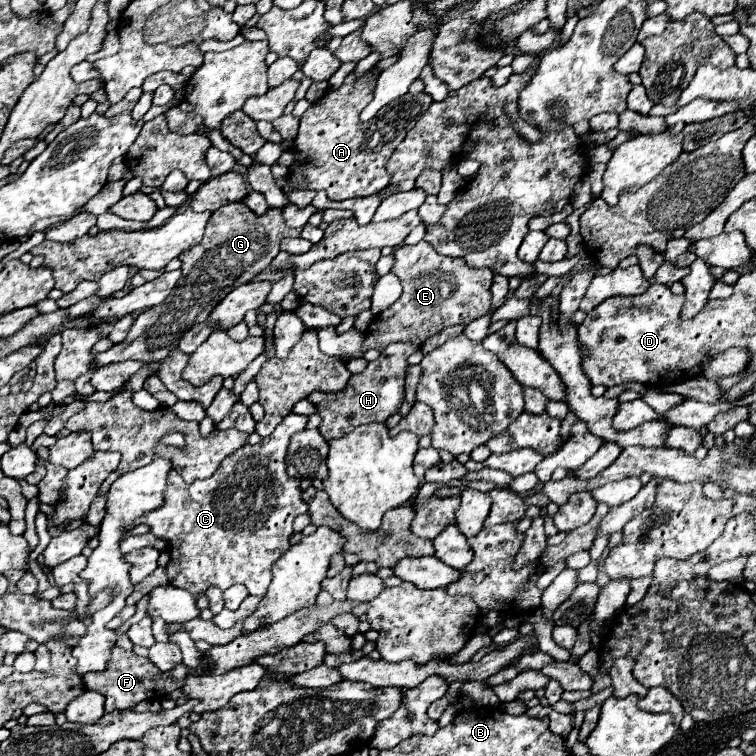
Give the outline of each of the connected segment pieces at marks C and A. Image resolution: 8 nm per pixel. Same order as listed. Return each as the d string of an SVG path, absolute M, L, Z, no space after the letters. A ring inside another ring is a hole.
M290 412L290 414L276 426L276 430L274 430L268 438L262 438L262 442L256 444L256 446L250 446L250 444L242 446L242 448L236 450L232 456L224 458L224 462L220 464L220 468L216 470L216 474L214 474L212 478L206 478L206 480L200 480L200 482L196 480L196 482L192 482L192 486L186 484L186 482L174 472L174 468L170 470L170 474L168 474L168 484L166 484L166 490L164 490L164 504L162 504L160 508L156 508L156 510L144 514L144 516L140 518L140 522L144 522L144 524L150 526L150 532L152 532L154 536L164 538L164 540L168 540L168 542L172 544L172 548L170 548L170 558L172 558L172 560L170 560L170 564L166 566L166 574L168 574L170 586L188 590L196 599L210 588L210 586L218 586L218 588L226 590L226 588L230 588L230 586L234 586L234 584L244 584L252 596L264 596L264 594L266 594L266 590L268 590L268 586L270 586L270 582L272 582L272 564L290 548L288 538L292 536L292 522L294 522L294 518L296 518L298 514L302 514L302 512L308 510L308 506L300 500L300 492L302 492L302 490L300 490L300 480L290 478L288 472L284 470L284 460L286 460L286 450L288 450L290 436L292 436L294 432L298 432L298 430L304 430L306 424L308 424L308 416Z
M368 70L362 76L348 74L340 88L330 90L304 112L292 146L294 162L290 164L288 176L292 184L302 184L302 188L312 190L326 190L330 200L370 196L388 186L388 172L384 164L404 140L406 132L432 104L432 96L422 92L416 96L404 96L404 100L394 100L378 112L378 118L364 124L360 122L360 112L372 100L374 84L374 70Z

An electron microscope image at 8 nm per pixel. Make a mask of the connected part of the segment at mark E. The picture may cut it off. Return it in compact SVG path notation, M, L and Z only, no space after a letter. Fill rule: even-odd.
M424 240L414 246L398 246L394 250L394 258L396 262L392 272L400 278L400 284L404 288L402 296L382 314L374 316L372 324L366 330L362 352L370 348L384 350L392 342L410 342L422 346L440 330L454 324L470 324L490 310L490 286L494 274L488 268L468 268L464 260L442 256Z

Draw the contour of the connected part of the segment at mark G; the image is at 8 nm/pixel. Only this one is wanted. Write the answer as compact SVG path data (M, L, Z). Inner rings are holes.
M242 202L228 204L216 210L206 224L202 242L180 254L182 278L176 282L170 296L162 304L144 310L134 320L124 342L94 356L88 374L74 380L76 392L84 398L96 392L90 384L90 378L100 364L110 364L114 360L140 360L144 364L152 364L164 360L172 350L178 348L178 342L184 336L184 332L204 322L208 318L208 312L212 312L212 308L232 288L236 288L236 282L238 286L246 284L252 276L256 276L256 272L260 272L260 268L266 268L272 262L272 258L280 252L280 242L284 236L296 238L300 236L300 230L288 228L284 224L282 208L268 208L262 216L254 216L254 212L250 212L250 208Z

